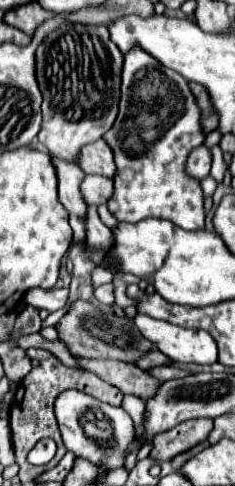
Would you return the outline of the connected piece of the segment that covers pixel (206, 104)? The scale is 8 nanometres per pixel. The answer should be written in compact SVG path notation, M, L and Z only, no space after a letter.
M192 82L192 84L190 84L190 90L192 90L192 94L194 94L194 98L196 98L196 104L198 104L198 108L200 108L200 126L202 126L202 130L204 130L204 134L216 130L218 116L214 114L212 106L210 106L210 100L208 100L208 94L206 94L204 86Z

